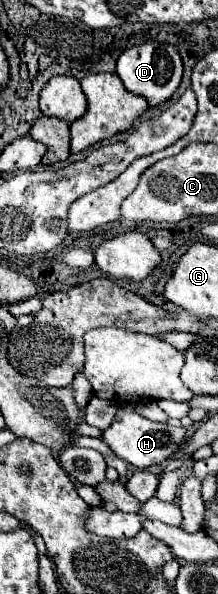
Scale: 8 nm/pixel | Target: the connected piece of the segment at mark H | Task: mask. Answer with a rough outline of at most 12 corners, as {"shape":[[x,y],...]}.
{"shape":[[117,408],[103,440],[147,470],[171,458],[187,430]]}

